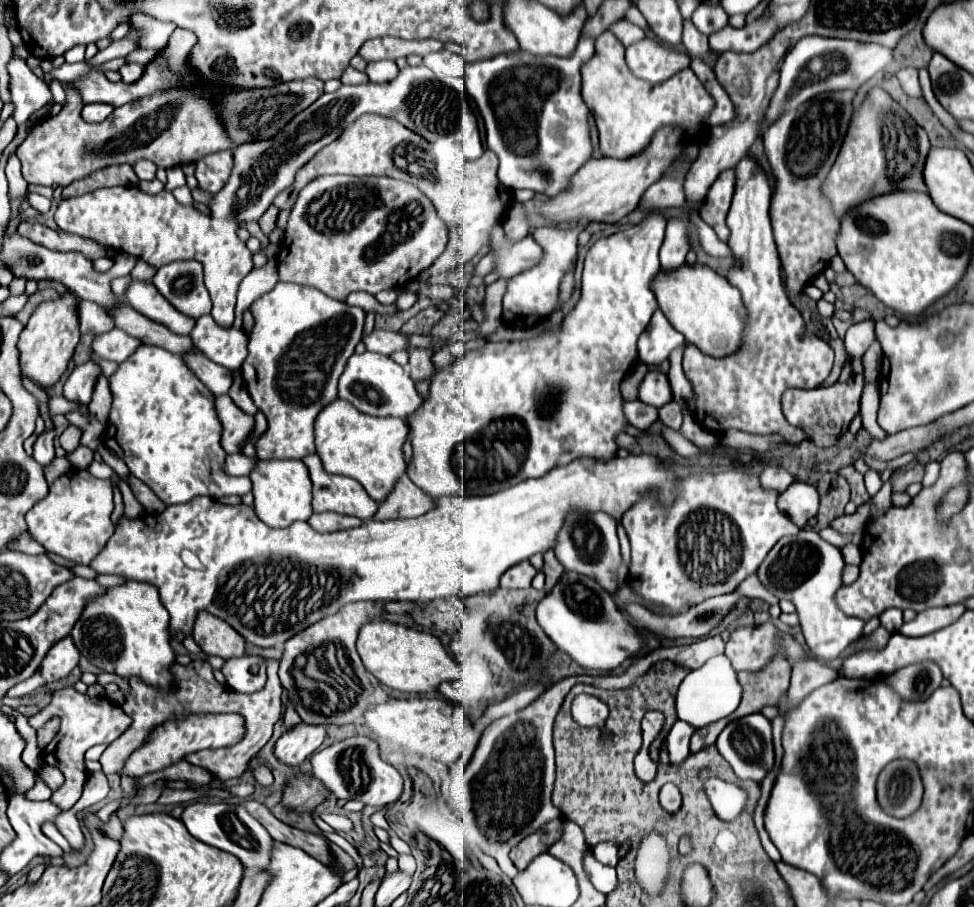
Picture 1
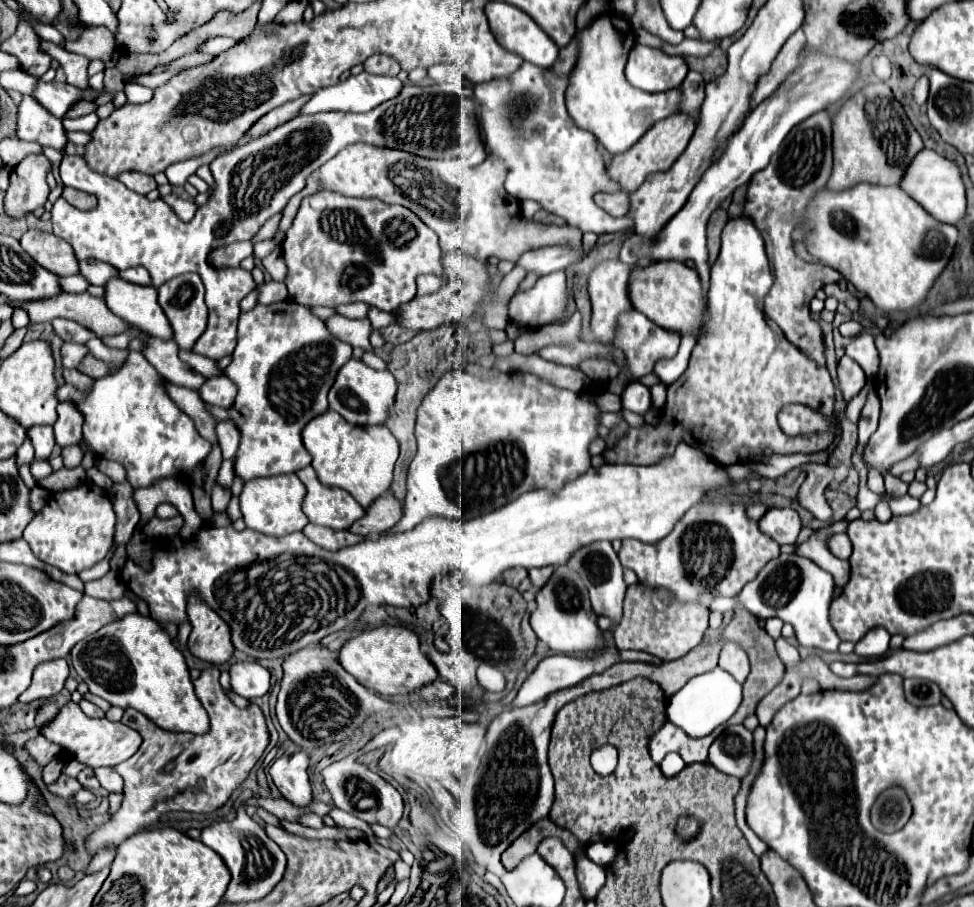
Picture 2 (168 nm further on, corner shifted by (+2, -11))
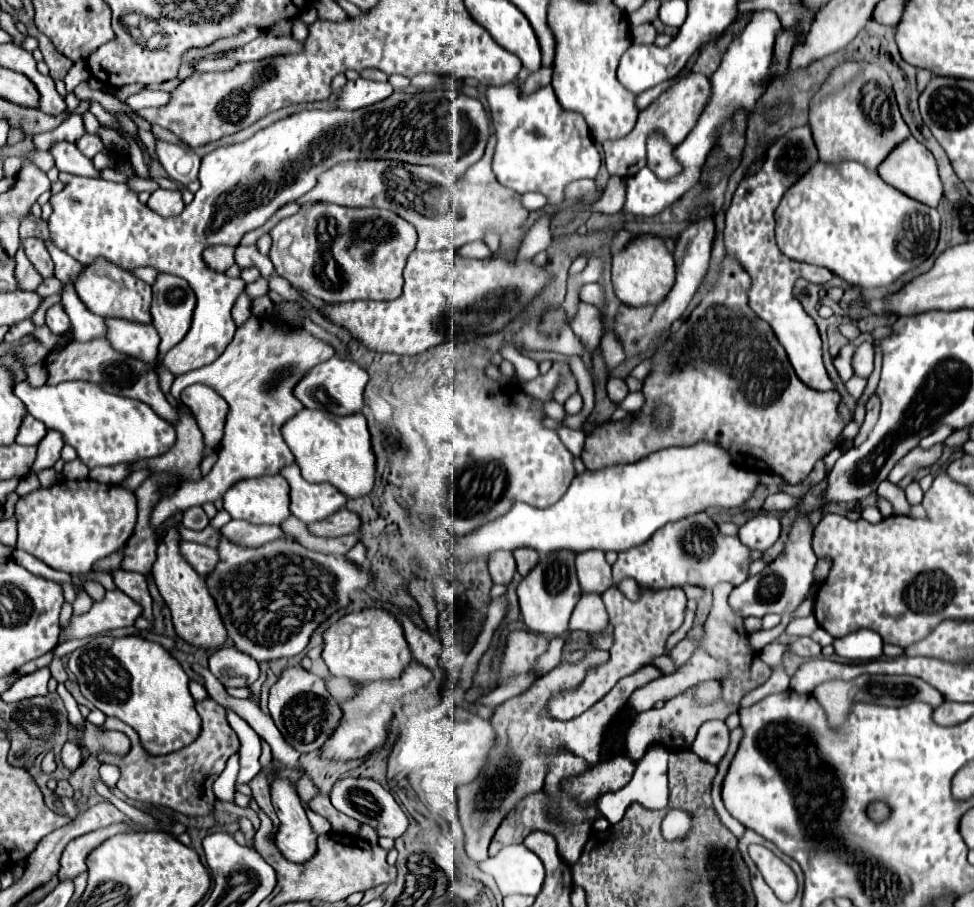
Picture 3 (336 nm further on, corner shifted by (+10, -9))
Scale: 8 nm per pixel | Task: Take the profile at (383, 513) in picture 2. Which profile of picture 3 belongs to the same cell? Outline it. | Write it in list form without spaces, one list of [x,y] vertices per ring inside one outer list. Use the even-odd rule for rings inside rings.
[[[344,508],[340,510],[340,514],[332,514],[332,518],[326,518],[324,522],[314,522],[308,528],[312,530],[312,534],[320,534],[320,536],[346,536],[358,532],[360,526],[362,526],[362,518],[356,512]]]

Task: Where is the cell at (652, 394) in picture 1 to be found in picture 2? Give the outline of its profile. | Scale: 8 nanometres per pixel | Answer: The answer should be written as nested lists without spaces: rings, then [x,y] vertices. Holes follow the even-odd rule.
[[[630,382],[622,392],[622,406],[636,414],[644,414],[652,406],[648,386],[640,382]]]

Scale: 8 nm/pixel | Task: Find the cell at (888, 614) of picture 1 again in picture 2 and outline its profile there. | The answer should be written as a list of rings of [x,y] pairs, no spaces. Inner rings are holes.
[[[872,628],[862,640],[856,642],[854,654],[864,658],[880,658],[888,652],[890,634],[884,628]]]

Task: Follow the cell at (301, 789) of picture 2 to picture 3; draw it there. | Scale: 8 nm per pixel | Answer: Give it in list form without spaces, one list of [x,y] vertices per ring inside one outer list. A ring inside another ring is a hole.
[[[278,776],[270,784],[270,794],[272,806],[280,818],[276,846],[290,862],[306,862],[316,852],[316,834],[310,828],[294,782]]]

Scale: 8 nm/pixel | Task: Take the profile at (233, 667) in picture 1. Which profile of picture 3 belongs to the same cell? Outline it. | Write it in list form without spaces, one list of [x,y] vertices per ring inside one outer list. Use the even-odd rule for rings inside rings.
[[[220,648],[210,656],[210,672],[224,684],[224,686],[252,686],[258,676],[260,668],[254,658],[248,654],[232,648]]]

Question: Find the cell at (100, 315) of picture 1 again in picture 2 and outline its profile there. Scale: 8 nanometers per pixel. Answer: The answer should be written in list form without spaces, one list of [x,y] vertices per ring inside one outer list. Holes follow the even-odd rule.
[[[56,318],[52,320],[52,328],[54,332],[64,340],[64,342],[76,342],[76,344],[86,344],[88,340],[92,340],[96,334],[90,332],[88,328],[80,326],[78,322],[72,320],[64,320],[64,318]]]

